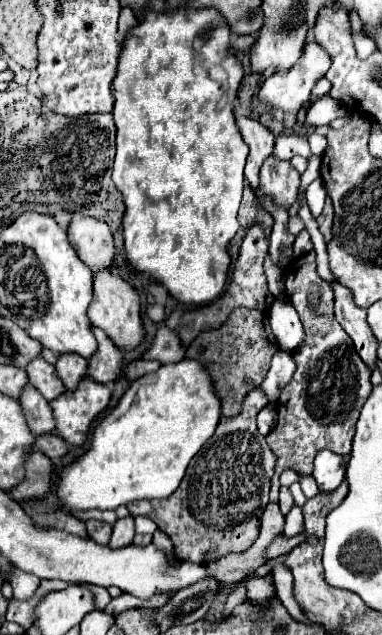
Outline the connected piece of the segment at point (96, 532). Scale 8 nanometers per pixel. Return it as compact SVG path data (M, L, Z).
M98 522L98 526L88 526L88 536L96 544L108 544L110 534L112 534L112 526L106 522Z

